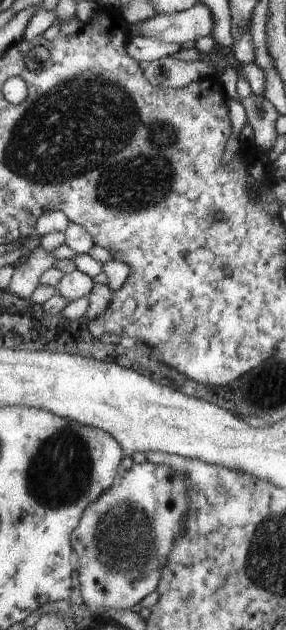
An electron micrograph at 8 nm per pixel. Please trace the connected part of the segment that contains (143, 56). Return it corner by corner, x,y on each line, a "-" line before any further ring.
129,36
128,40
126,40
126,52
128,52
128,56
134,62
139,62
140,64
158,60
159,57
166,55
172,55
181,48
183,47
178,46
176,42
158,42
156,38

